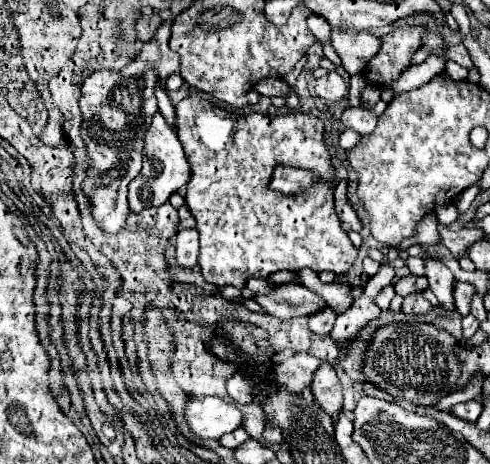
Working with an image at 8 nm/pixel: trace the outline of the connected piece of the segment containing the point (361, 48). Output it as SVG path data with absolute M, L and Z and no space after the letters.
M332 31L332 45L342 59L344 69L350 75L356 75L366 67L366 61L378 53L382 39L368 31Z

